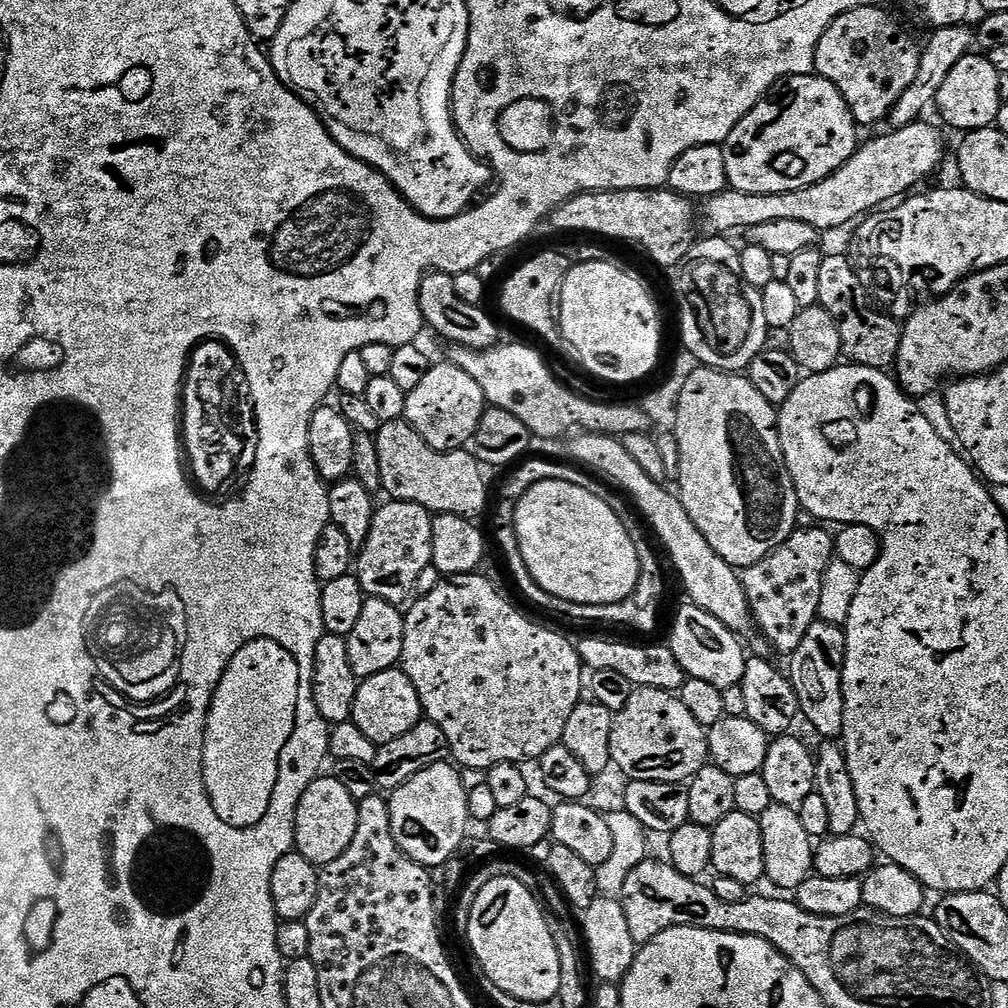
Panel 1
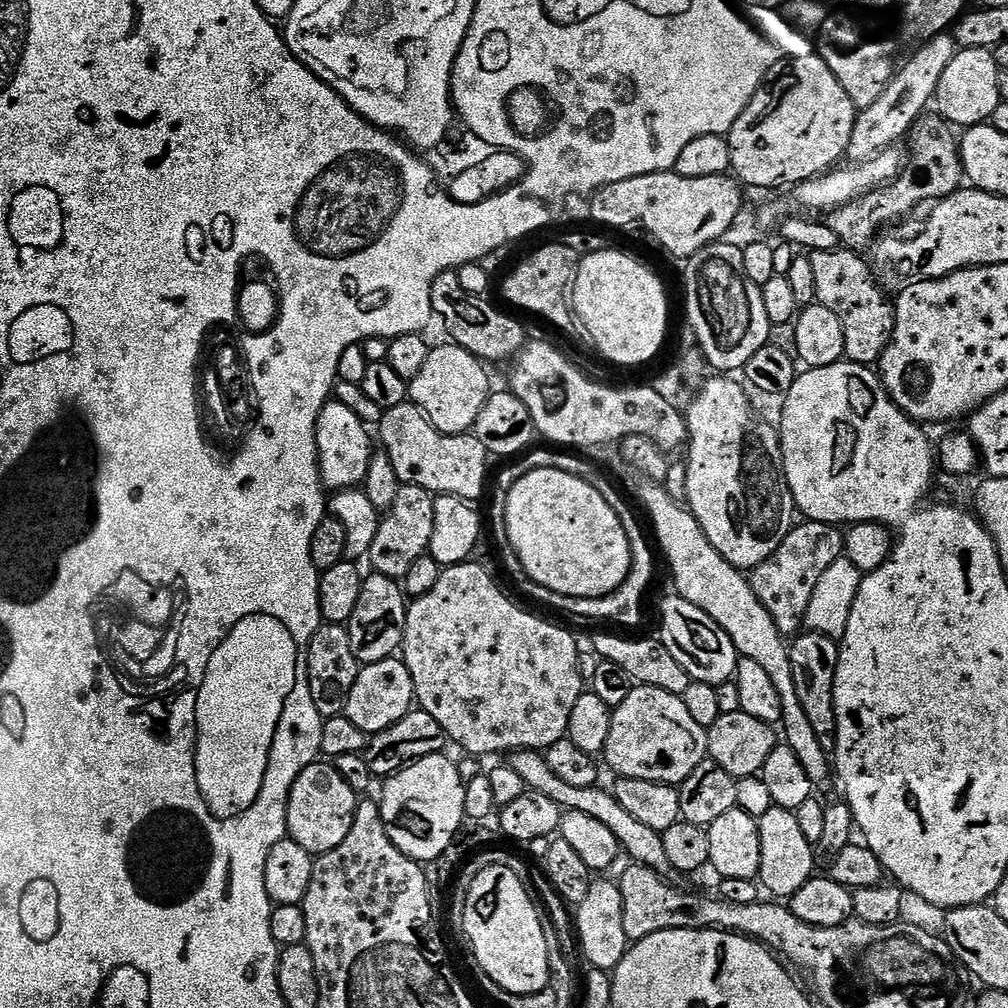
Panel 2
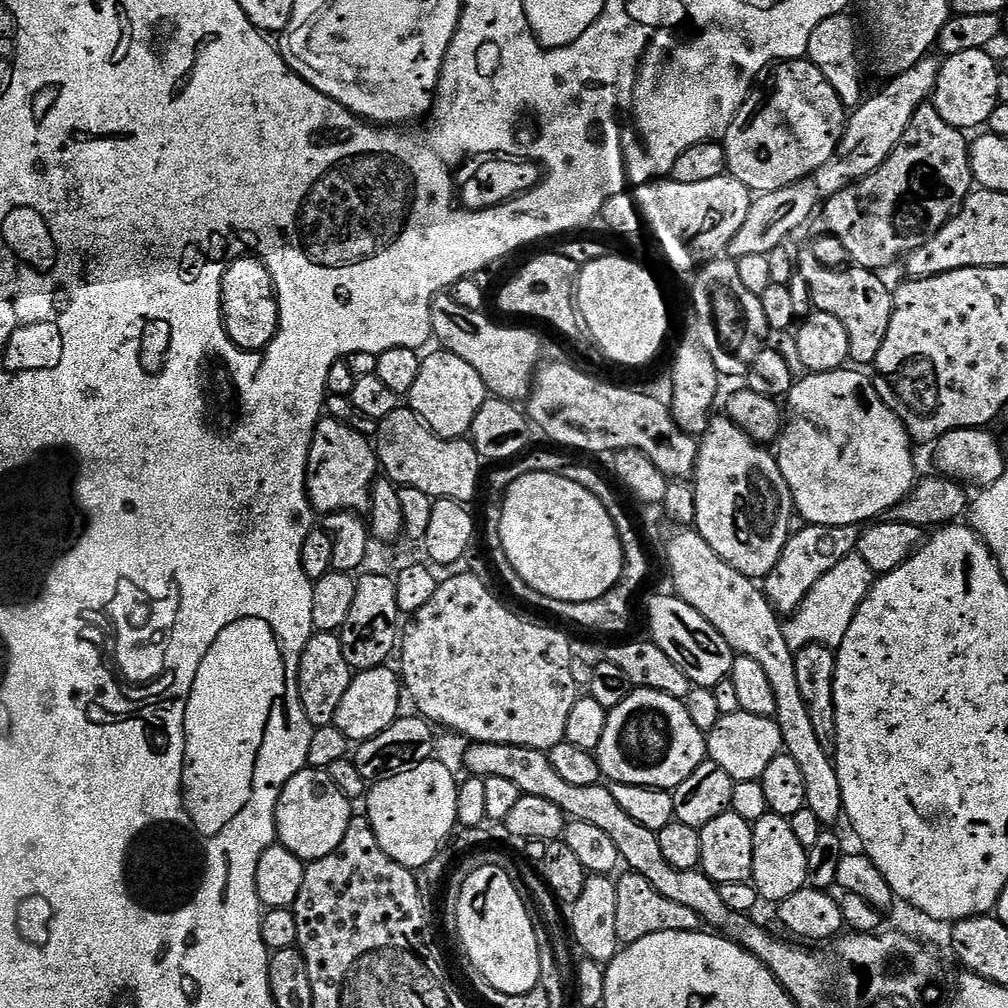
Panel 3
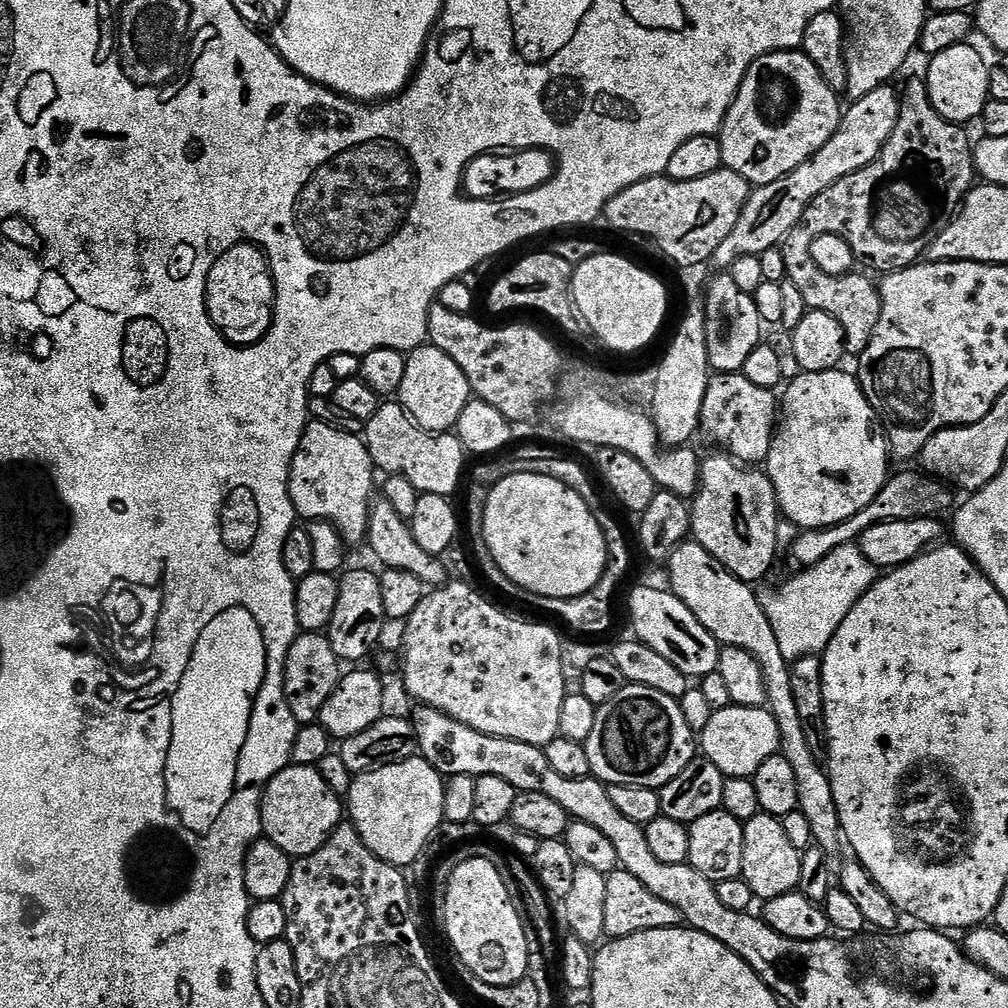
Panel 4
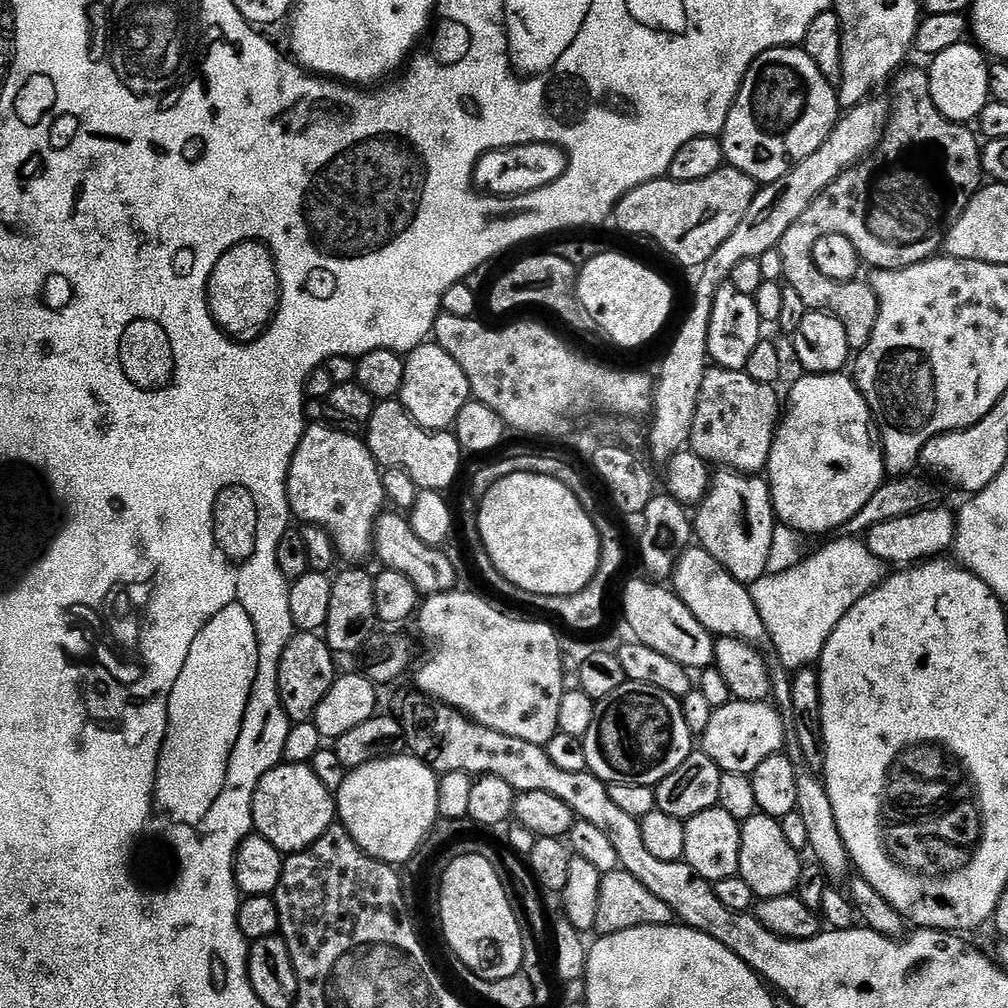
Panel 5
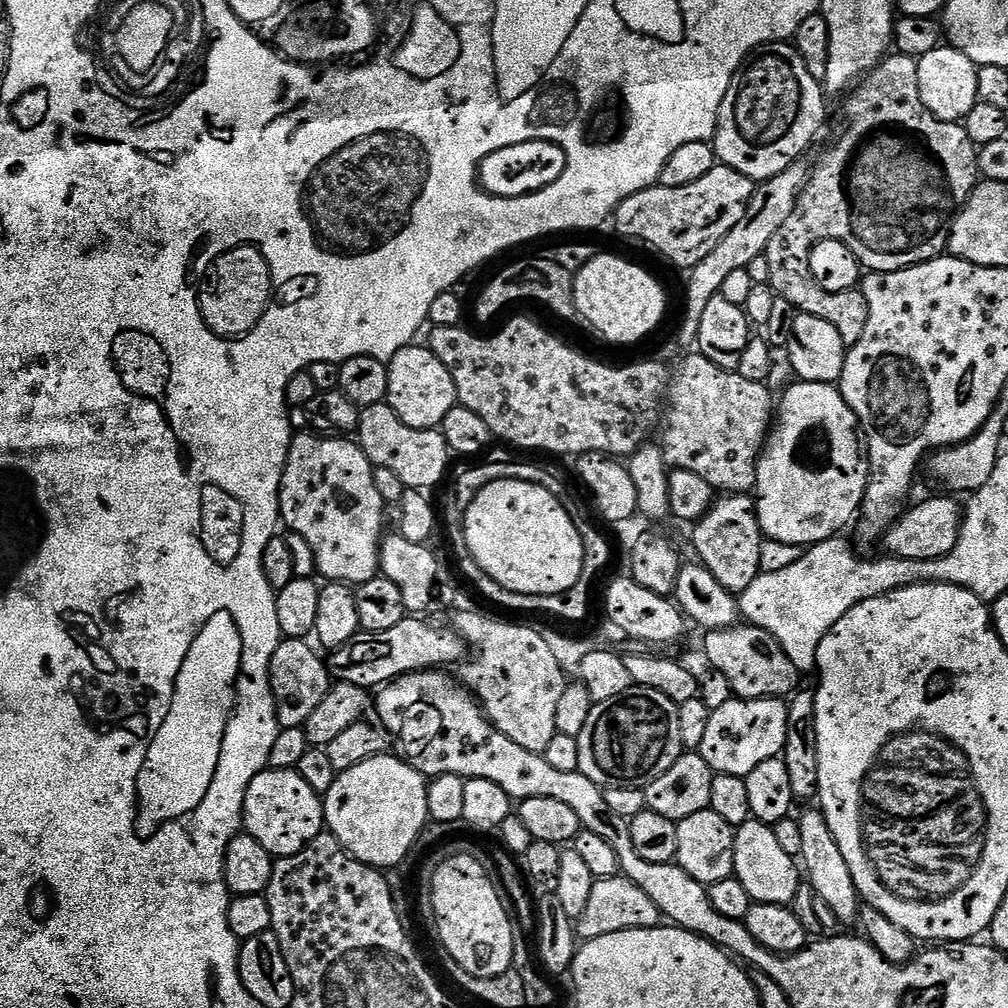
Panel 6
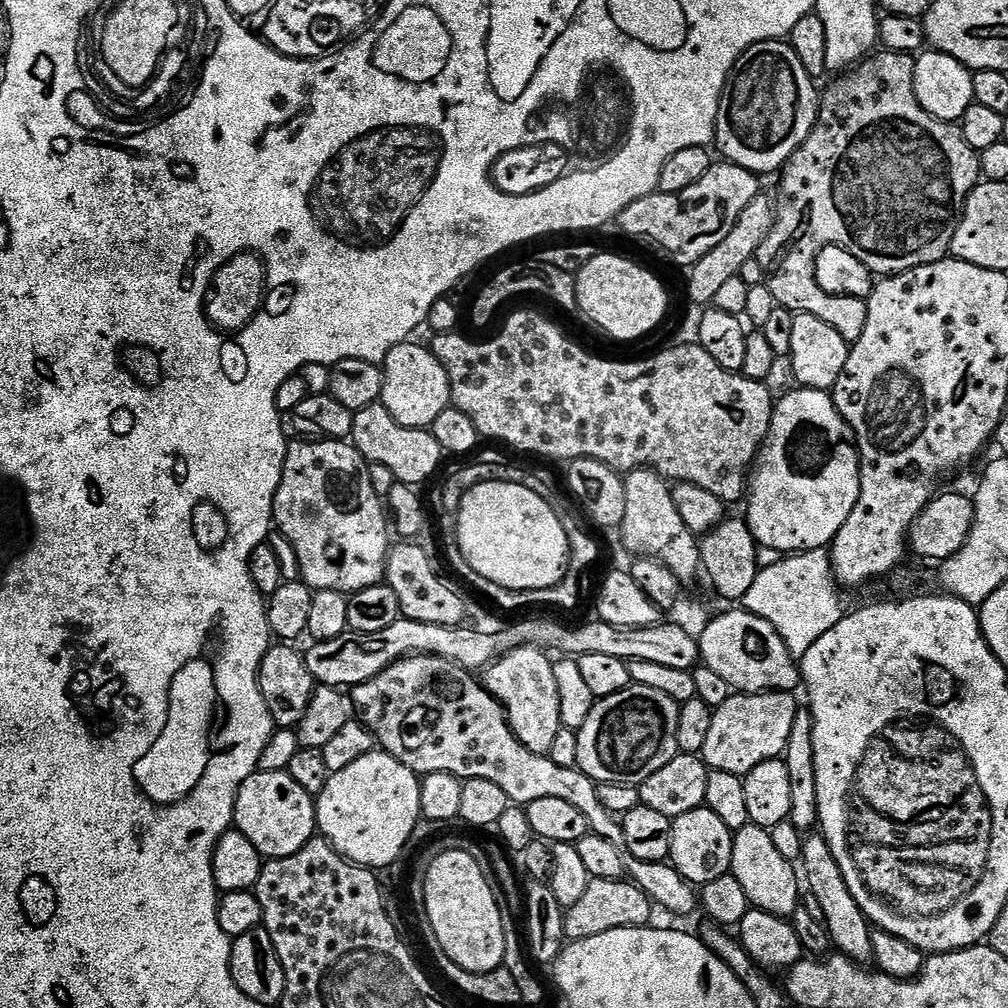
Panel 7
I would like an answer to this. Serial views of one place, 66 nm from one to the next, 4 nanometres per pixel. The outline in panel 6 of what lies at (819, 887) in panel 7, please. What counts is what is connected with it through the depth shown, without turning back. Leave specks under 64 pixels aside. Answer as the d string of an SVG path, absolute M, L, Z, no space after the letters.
M816 806L805 808L808 809L802 814L799 813L798 816L802 830L802 850L799 859L802 861L807 883L811 884L812 889L816 891L819 900L826 902L829 908L836 913L837 921L841 925L855 925L860 914L862 901L860 893L854 886L850 866L846 866L846 858L842 858L842 850L838 850L838 842L834 842L834 834L830 834L830 826L826 822L823 811Z

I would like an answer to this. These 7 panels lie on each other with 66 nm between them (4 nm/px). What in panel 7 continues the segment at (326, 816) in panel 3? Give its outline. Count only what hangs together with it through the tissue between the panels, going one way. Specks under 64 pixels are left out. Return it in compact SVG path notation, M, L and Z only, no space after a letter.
M257 770L252 772L250 778L246 778L246 782L242 782L242 786L238 790L232 818L235 831L246 834L246 838L250 838L254 850L258 850L261 857L268 860L286 858L290 854L302 850L302 846L306 846L306 842L313 840L318 832L316 801L302 786L298 786L287 770L282 772L261 772Z

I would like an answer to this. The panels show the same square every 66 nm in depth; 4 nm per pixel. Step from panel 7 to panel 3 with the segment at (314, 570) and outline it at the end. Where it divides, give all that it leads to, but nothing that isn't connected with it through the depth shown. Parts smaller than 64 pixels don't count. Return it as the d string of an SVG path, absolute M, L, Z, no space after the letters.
M325 415L316 423L308 451L308 502L317 513L339 513L352 504L356 496L369 491L378 476L376 450L371 439L355 432L344 420Z

